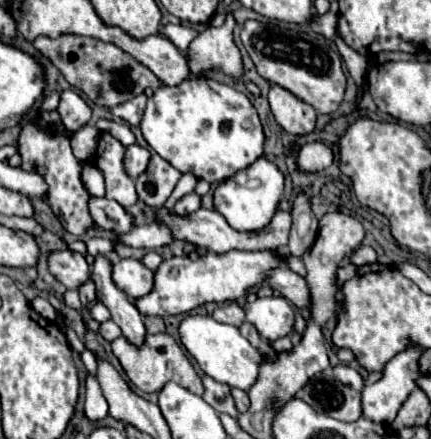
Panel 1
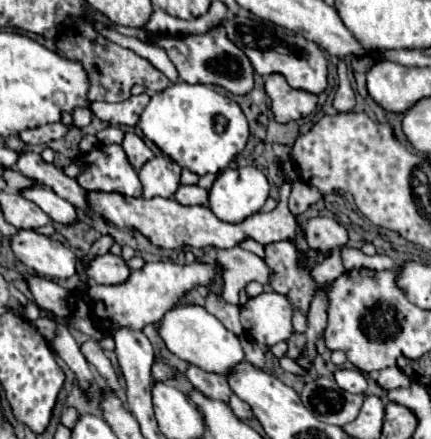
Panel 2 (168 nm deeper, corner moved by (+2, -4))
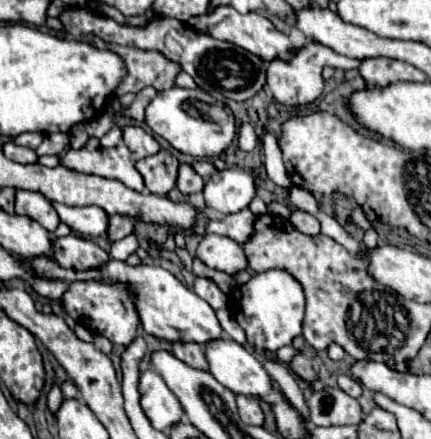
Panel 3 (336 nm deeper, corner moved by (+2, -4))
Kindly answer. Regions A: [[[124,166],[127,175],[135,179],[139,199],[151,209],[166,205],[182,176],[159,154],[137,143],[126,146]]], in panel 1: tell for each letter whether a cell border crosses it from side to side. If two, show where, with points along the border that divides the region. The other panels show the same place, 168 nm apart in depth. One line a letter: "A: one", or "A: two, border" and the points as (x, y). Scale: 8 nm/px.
A: two, border (151, 152), (146, 168), (135, 179)

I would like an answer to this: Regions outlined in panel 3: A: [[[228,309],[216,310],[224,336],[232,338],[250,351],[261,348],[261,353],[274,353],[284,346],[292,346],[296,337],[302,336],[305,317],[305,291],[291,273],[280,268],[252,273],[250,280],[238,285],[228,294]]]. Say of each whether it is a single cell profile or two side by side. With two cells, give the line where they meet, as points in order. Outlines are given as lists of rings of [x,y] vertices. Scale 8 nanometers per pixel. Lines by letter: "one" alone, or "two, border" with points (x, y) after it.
A: two, border (228, 308), (236, 323), (243, 330), (246, 341), (255, 350)

